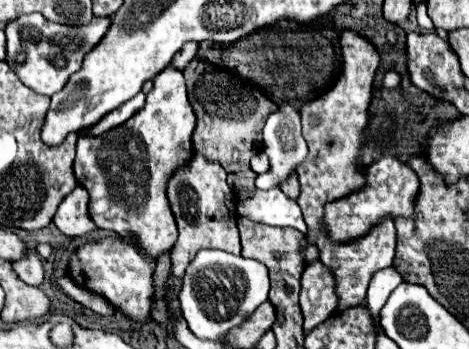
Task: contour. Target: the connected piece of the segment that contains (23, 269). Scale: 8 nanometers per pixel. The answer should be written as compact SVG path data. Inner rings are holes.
M28 249L28 253L20 261L12 261L12 267L16 275L28 285L38 287L44 279L44 265L42 265L40 255L34 249Z

